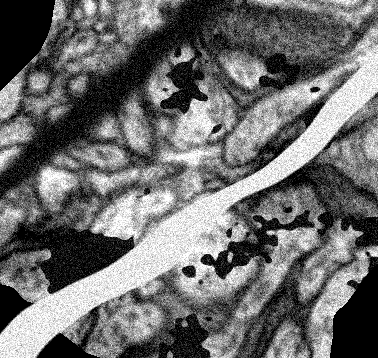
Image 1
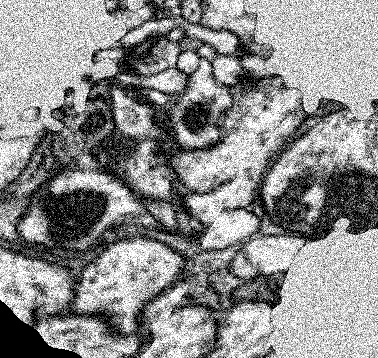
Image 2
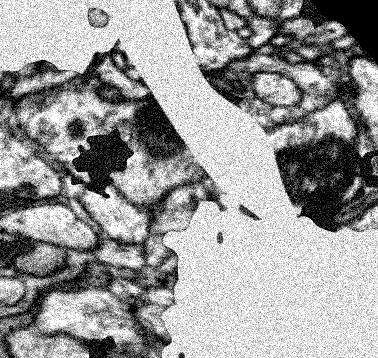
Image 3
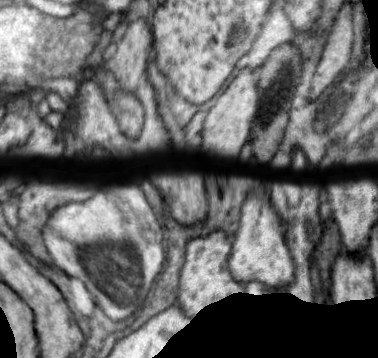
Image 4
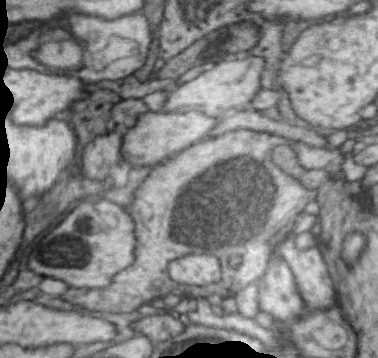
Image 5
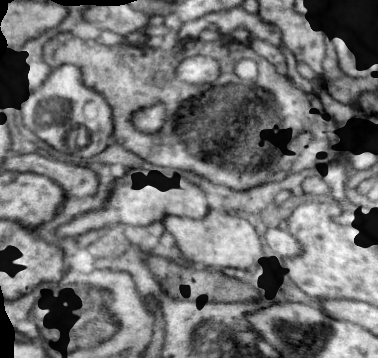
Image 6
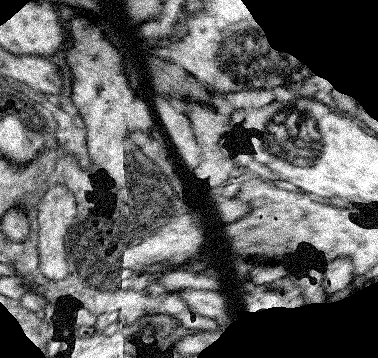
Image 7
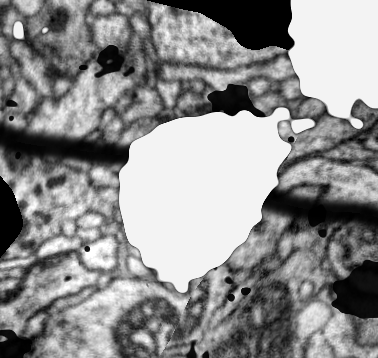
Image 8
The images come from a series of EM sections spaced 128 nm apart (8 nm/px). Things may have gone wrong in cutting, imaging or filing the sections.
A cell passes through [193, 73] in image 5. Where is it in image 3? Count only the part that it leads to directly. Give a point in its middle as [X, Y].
[119, 256]

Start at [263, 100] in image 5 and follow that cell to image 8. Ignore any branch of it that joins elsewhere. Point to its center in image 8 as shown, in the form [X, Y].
[101, 256]

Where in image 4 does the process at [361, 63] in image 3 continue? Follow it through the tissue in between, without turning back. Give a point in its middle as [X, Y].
[57, 331]

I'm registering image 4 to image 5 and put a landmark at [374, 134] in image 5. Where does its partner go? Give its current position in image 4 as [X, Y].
[138, 10]

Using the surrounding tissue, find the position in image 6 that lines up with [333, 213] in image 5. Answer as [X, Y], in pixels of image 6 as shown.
[340, 99]

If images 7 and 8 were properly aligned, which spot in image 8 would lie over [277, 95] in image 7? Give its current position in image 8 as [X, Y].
[211, 316]

